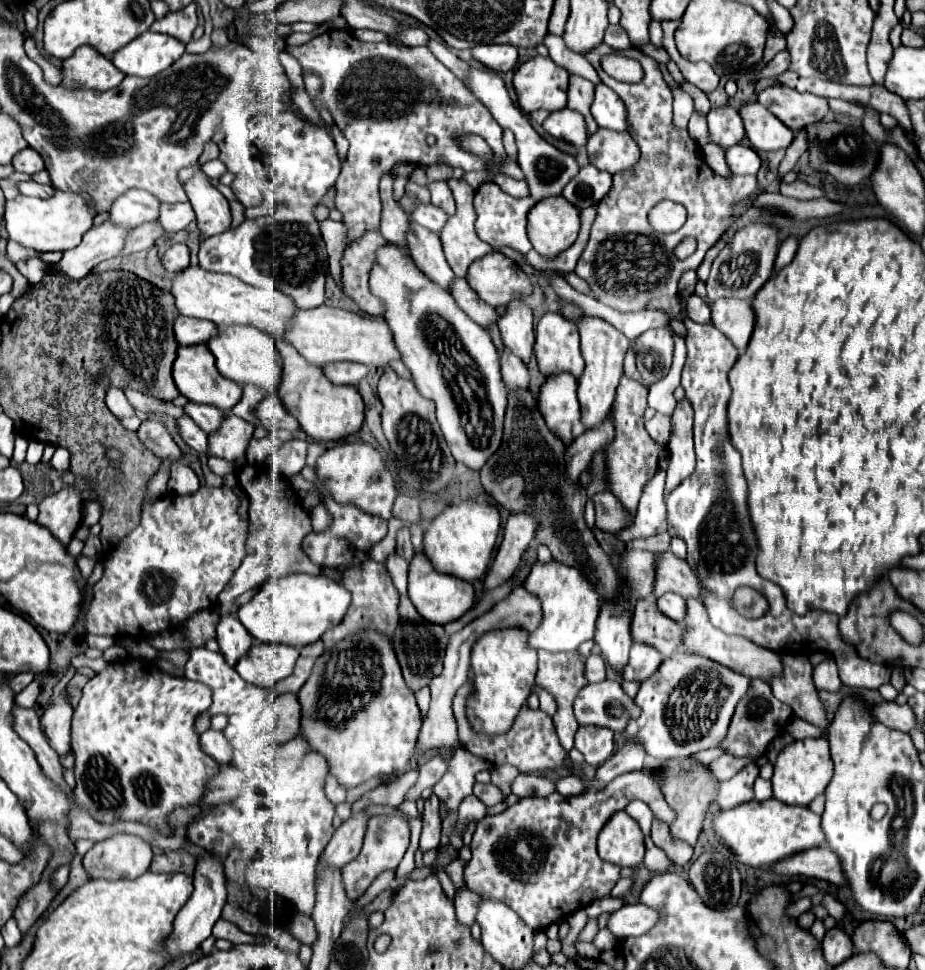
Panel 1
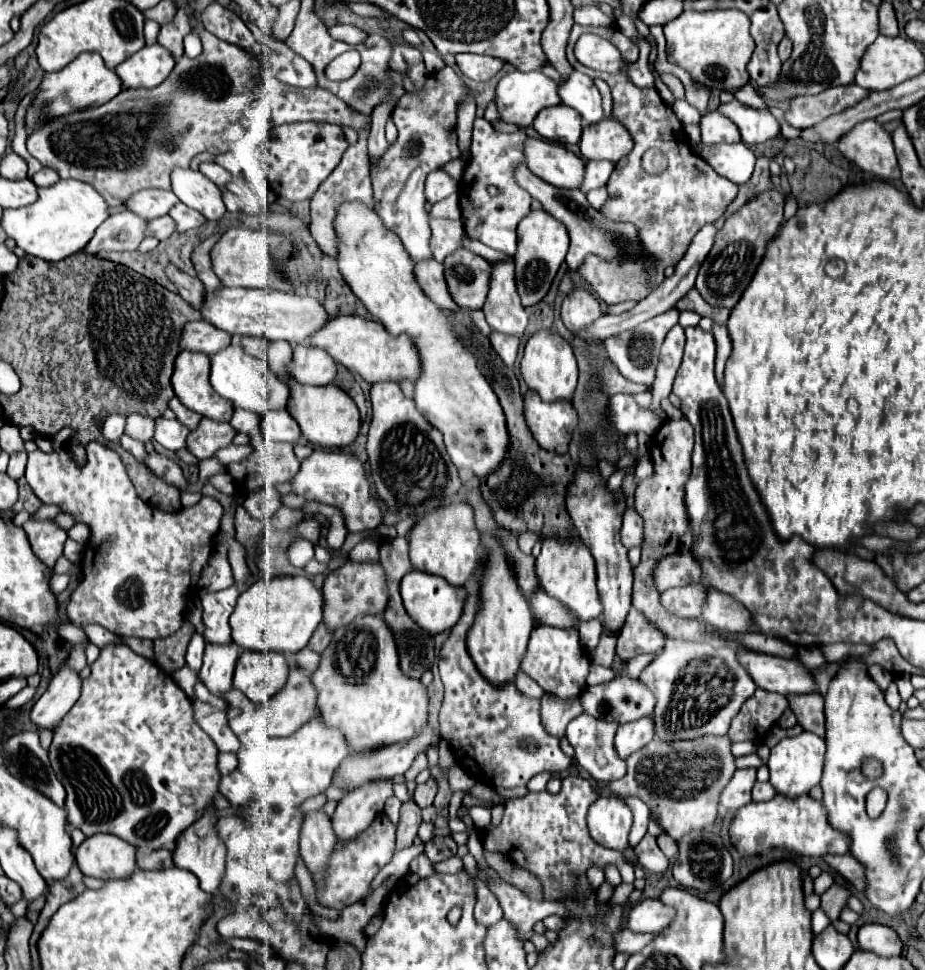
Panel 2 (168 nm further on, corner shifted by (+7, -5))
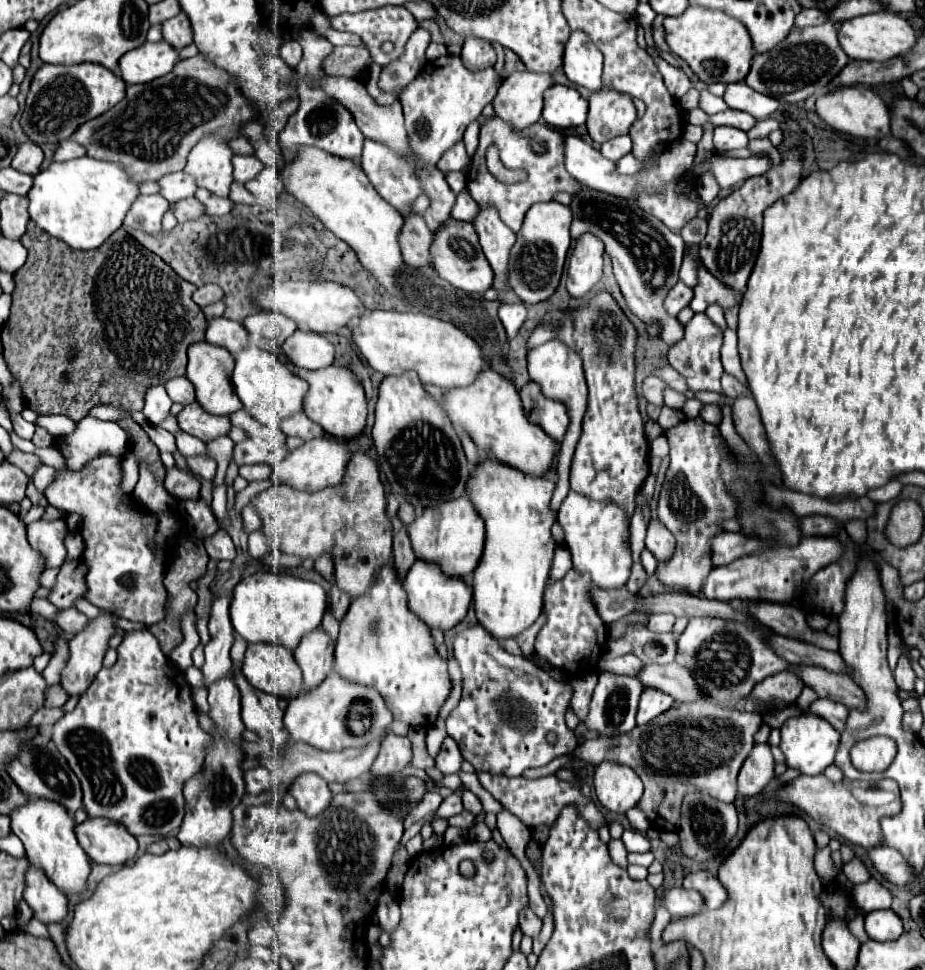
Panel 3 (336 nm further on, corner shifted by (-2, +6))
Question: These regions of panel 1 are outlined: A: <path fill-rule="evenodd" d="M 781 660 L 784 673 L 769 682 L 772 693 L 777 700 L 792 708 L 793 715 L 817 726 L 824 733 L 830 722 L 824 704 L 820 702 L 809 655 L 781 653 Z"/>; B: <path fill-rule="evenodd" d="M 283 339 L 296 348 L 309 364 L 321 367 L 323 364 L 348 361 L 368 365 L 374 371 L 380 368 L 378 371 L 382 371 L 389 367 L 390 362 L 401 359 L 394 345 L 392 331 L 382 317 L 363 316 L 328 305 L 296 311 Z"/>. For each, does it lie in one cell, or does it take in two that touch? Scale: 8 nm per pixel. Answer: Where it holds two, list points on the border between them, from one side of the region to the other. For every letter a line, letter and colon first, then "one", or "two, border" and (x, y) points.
A: one
B: one

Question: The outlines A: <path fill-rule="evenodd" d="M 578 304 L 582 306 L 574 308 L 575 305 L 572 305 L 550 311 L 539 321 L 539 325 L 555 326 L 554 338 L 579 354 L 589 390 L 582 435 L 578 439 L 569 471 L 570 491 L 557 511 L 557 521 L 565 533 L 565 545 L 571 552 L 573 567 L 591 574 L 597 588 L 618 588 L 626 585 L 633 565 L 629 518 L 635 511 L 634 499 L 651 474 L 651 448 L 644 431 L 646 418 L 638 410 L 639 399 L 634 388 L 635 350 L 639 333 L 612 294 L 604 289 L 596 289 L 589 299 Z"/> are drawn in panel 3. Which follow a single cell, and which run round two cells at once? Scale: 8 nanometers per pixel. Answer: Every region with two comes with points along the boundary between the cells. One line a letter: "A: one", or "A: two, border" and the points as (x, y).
A: two, border (570, 489), (597, 500), (613, 501), (629, 517)

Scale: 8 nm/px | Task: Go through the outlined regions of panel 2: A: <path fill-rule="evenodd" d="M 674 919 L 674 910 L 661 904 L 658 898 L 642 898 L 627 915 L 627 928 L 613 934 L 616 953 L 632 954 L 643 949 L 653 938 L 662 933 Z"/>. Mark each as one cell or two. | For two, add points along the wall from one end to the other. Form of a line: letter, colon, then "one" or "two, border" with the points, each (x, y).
A: two, border (626, 929), (637, 933), (653, 933), (655, 935)

